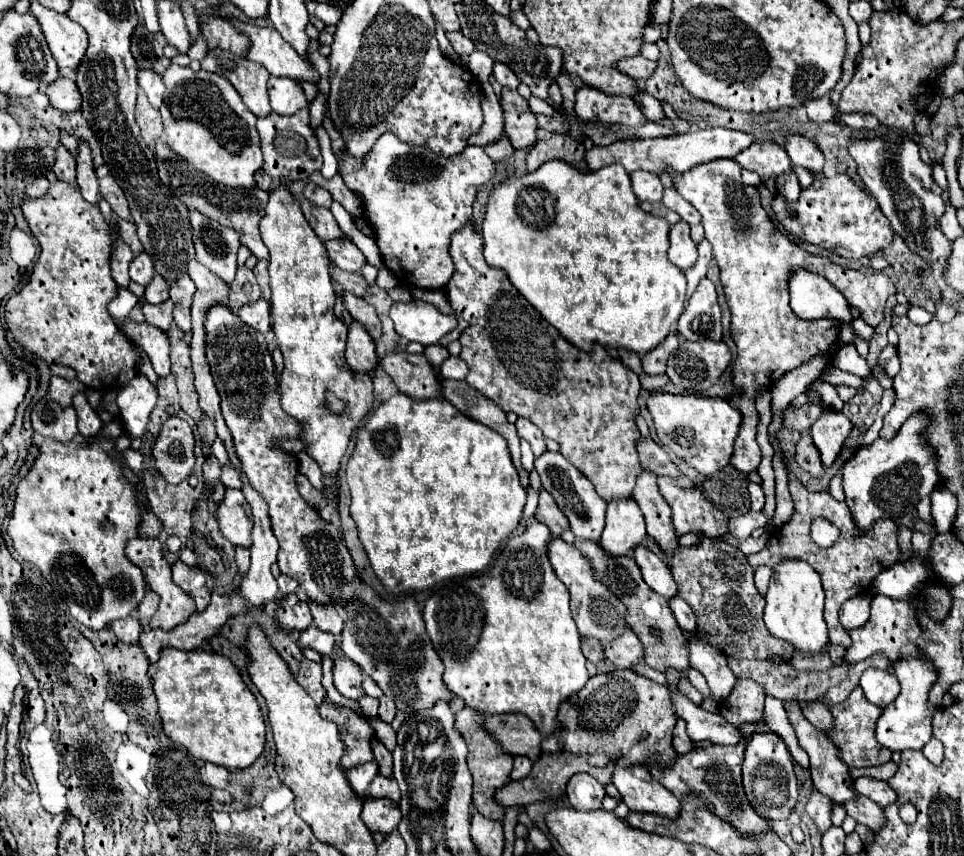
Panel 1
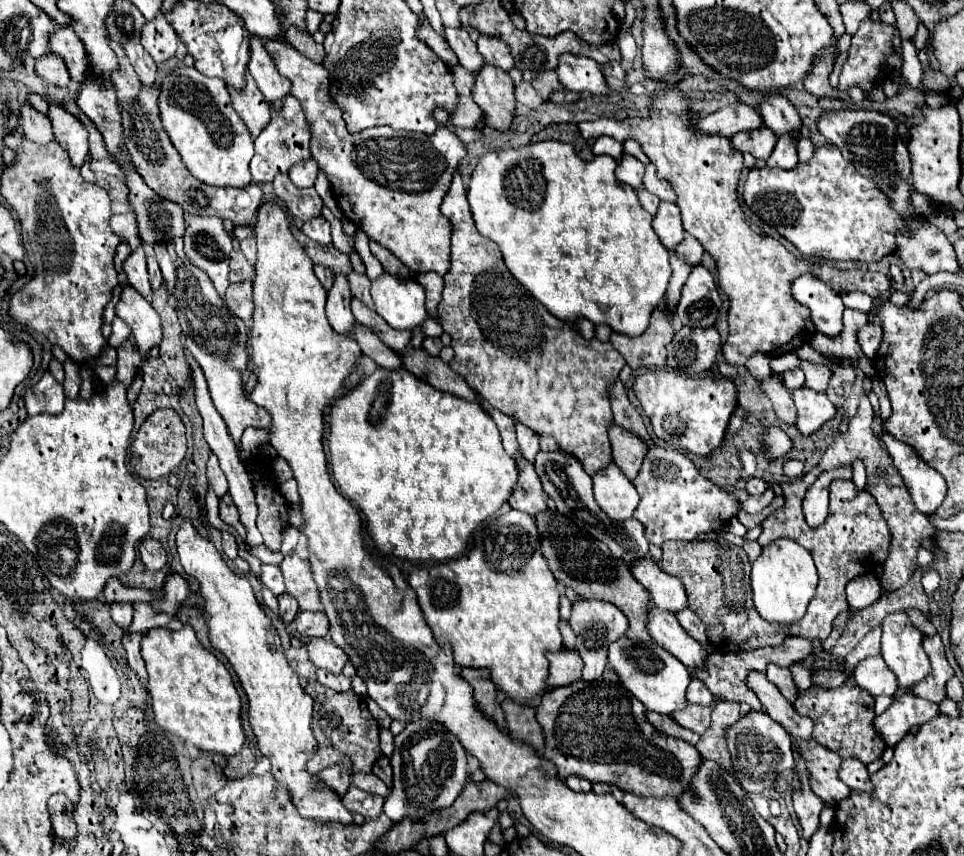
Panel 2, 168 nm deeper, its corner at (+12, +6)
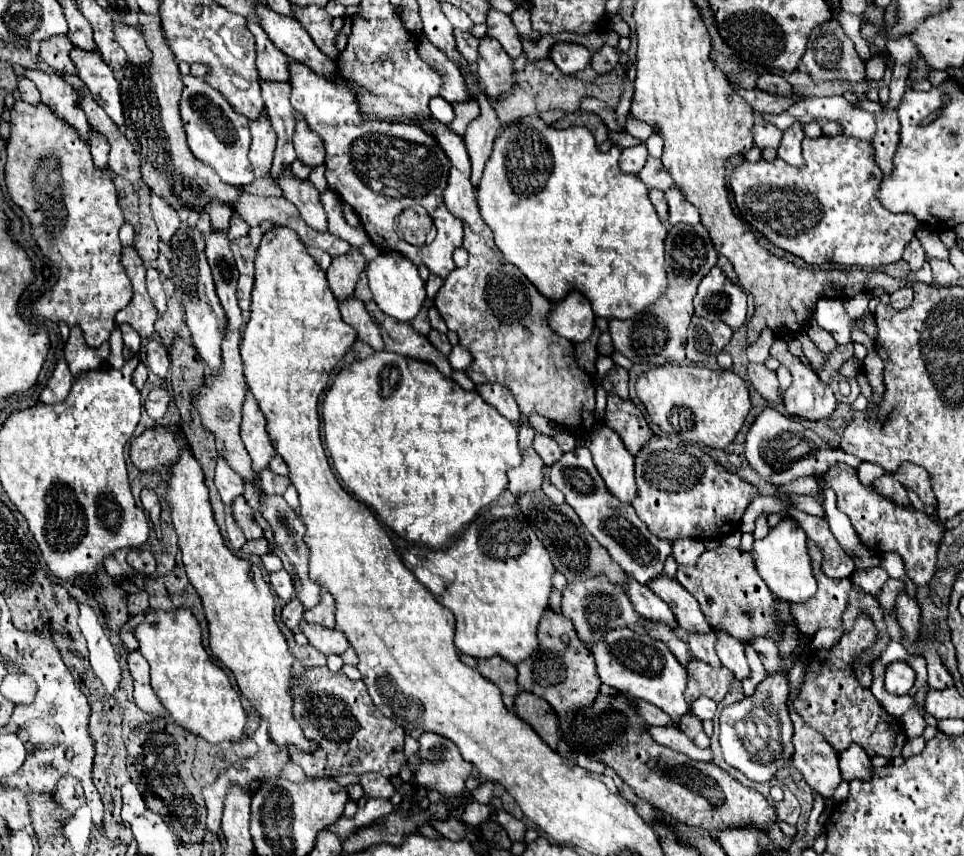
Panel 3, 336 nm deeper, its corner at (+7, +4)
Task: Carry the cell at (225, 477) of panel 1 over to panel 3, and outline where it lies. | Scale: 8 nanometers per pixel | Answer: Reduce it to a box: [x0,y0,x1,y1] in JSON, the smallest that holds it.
[214,458,244,506]

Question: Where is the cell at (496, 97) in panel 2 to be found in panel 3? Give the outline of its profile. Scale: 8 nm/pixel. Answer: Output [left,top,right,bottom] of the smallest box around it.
[478,36,514,100]

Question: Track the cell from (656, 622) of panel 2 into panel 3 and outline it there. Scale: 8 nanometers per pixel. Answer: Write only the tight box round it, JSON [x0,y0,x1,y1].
[624,576,676,628]

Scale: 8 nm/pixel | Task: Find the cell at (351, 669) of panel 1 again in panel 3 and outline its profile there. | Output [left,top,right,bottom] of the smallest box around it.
[302,622,348,654]

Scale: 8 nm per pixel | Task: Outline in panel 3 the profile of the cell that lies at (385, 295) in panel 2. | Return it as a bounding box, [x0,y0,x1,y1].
[366,254,426,322]

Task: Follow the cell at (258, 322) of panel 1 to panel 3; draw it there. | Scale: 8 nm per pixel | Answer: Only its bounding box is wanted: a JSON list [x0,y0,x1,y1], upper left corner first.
[238,276,254,322]

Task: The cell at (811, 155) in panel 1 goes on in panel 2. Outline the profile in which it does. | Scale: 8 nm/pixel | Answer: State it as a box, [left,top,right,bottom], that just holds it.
[759,94,801,142]

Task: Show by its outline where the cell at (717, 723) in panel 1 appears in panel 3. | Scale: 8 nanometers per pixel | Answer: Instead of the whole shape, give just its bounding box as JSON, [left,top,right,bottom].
[590,628,690,724]

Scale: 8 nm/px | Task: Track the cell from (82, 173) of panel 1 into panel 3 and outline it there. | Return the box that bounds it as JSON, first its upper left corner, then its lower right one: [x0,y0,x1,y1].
[26,70,90,140]

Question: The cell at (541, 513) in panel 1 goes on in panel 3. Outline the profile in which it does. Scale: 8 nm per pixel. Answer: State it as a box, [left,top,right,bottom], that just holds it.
[508,424,542,496]

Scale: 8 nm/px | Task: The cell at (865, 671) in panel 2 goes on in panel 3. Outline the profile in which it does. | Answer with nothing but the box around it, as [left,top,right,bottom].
[884,660,916,696]

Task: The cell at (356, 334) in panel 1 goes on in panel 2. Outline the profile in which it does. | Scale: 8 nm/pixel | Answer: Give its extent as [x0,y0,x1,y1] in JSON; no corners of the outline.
[327,274,355,336]

